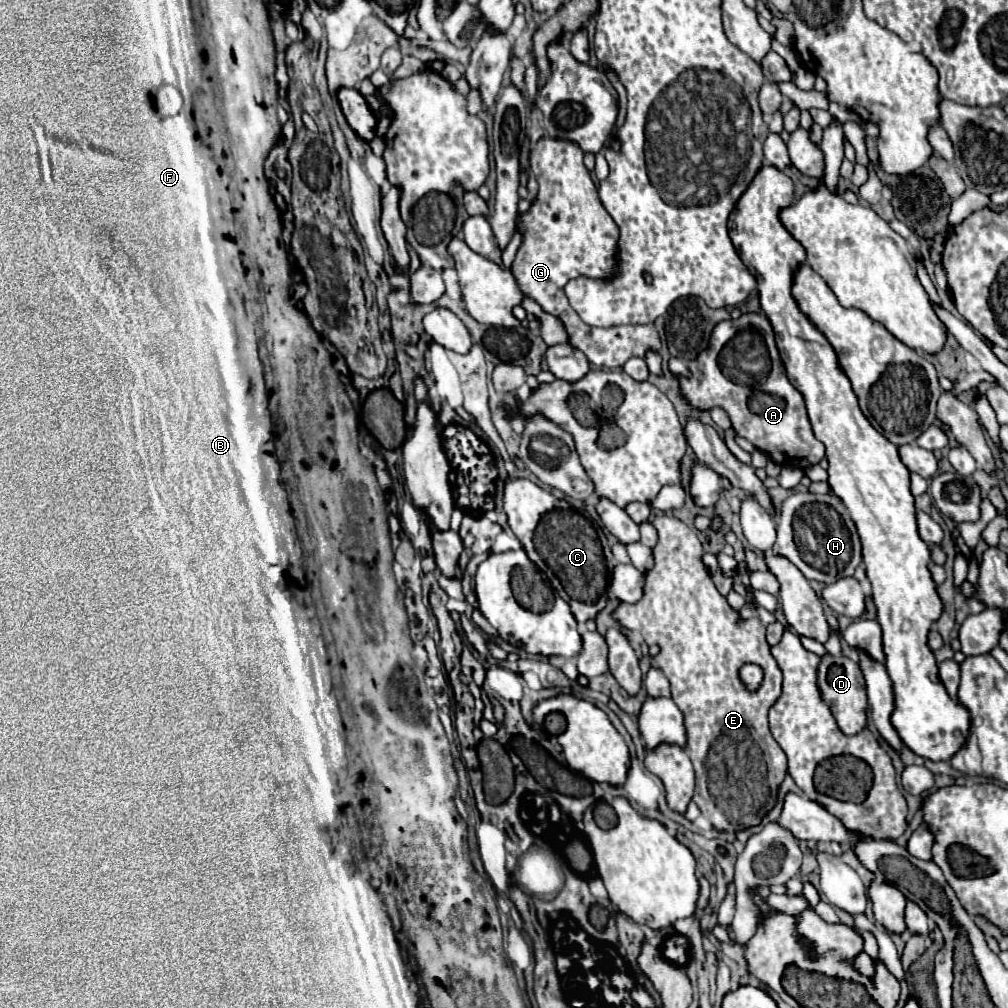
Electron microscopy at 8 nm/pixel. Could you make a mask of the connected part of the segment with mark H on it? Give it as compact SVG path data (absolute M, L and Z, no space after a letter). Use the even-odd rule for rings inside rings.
M793 494L783 502L777 520L777 542L773 546L775 554L791 560L807 580L817 580L823 584L833 584L841 578L849 578L861 564L861 542L853 520L841 498L835 494ZM809 548L809 562L805 562L803 552Z

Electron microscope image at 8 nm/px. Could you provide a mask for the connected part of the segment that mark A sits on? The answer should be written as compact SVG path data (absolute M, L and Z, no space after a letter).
M743 314L739 320L719 322L719 326L715 326L713 330L709 348L703 350L703 354L699 354L697 360L689 364L689 370L691 370L689 380L679 376L683 394L689 398L689 402L705 410L713 406L721 406L729 414L737 434L747 438L757 450L765 452L777 464L809 468L825 458L825 446L813 436L803 396L797 388L793 388L793 384L785 376L785 368L781 364L775 346L773 328L763 314Z

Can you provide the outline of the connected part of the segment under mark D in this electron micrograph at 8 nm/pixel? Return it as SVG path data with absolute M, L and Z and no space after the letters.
M825 654L821 658L821 664L819 664L819 672L817 672L817 686L821 690L821 696L823 700L827 702L827 706L831 708L835 720L837 720L837 726L843 734L857 734L865 728L867 724L867 716L865 716L865 710L867 710L867 694L865 694L865 680L863 680L863 674L859 670L859 664L845 658L845 656L831 656L831 654Z

